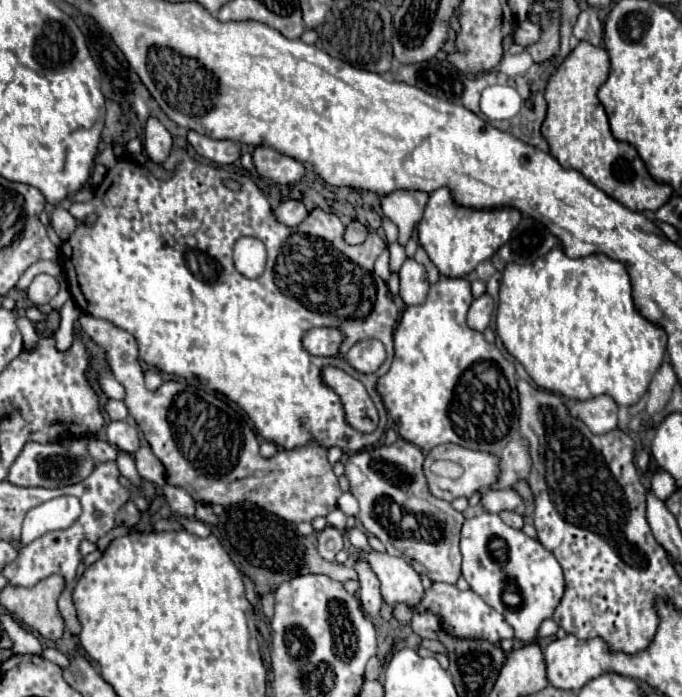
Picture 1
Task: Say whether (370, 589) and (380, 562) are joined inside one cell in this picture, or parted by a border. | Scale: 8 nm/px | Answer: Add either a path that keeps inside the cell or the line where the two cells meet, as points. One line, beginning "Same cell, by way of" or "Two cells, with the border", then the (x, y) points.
Two cells, with the border (357, 556), (368, 561), (374, 573), (378, 576), (383, 602)

